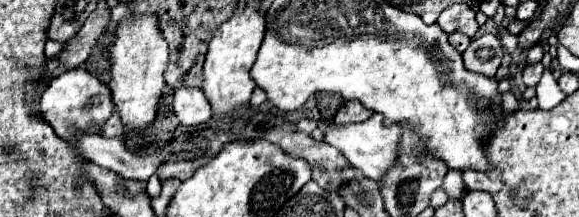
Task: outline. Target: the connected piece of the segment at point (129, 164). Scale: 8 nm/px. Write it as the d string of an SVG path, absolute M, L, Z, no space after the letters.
M80 135L78 141L70 143L78 147L80 153L92 163L110 169L122 175L124 179L140 179L140 181L148 181L148 177L172 155L170 145L150 155L138 155L126 147L124 137L106 139L98 135Z

